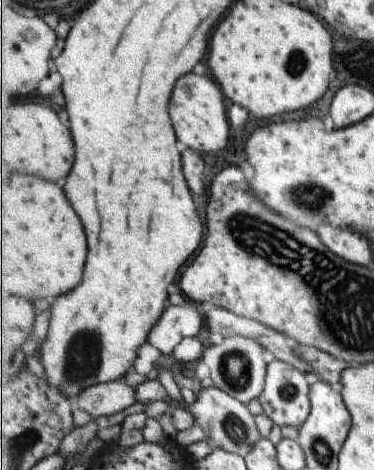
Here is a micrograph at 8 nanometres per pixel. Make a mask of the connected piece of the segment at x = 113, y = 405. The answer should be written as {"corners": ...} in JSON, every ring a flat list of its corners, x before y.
{"corners":[[123,377,89,386,78,395,75,406,95,419,101,415,115,415,125,411,137,401,136,388,129,387]]}

